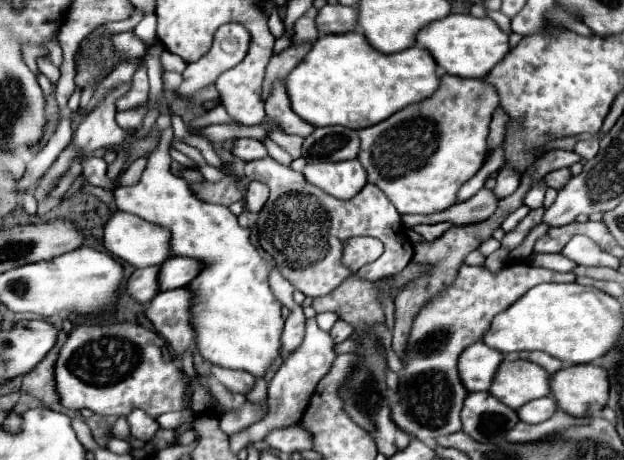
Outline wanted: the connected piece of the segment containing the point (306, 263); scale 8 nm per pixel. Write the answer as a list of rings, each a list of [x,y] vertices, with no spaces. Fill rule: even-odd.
[[[272,157],[248,161],[240,165],[240,171],[250,181],[260,181],[270,187],[270,199],[256,217],[258,241],[272,255],[280,273],[306,297],[324,297],[352,277],[352,271],[340,263],[342,243],[348,237],[370,235],[384,243],[384,253],[354,273],[360,279],[378,281],[388,275],[398,275],[412,261],[414,247],[404,233],[406,227],[394,205],[376,185],[368,183],[354,199],[338,201],[322,189],[312,187],[302,173],[282,167]]]

